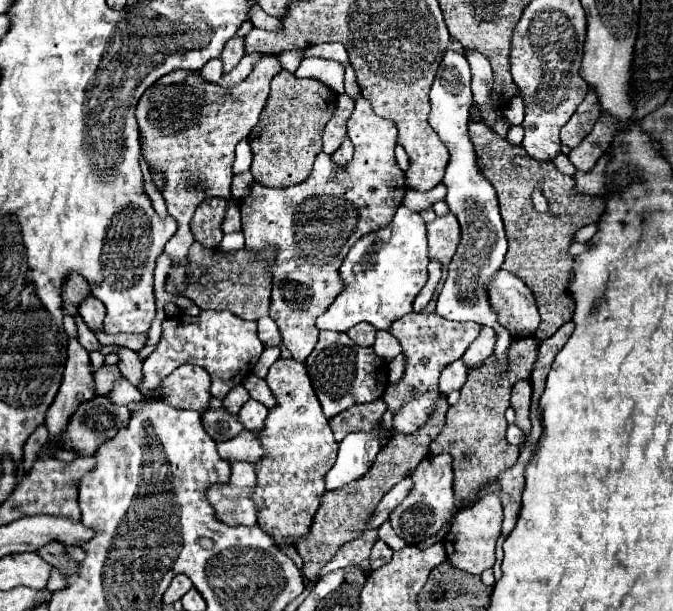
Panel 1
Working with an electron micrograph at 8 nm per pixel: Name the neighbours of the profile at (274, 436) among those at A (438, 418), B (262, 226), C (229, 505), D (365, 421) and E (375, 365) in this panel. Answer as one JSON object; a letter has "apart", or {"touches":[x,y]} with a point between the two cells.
{"A":{"touches":[312,521]},"B":{"touches":[297,358]},"C":{"touches":[253,495]},"D":{"touches":[332,432]},"E":{"touches":[315,392]}}

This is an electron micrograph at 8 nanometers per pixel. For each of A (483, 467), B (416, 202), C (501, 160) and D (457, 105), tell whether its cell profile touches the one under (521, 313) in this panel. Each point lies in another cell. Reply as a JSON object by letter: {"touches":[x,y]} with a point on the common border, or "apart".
{"A":{"touches":[523,338]},"B":"apart","C":{"touches":[532,294]},"D":{"touches":[492,308]}}

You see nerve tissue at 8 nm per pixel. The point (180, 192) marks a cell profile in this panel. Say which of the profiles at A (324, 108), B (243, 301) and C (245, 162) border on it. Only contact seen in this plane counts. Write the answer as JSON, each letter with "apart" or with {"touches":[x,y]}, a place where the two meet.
{"A":{"touches":[266,102]},"B":{"touches":[187,267]},"C":{"touches":[235,154]}}

